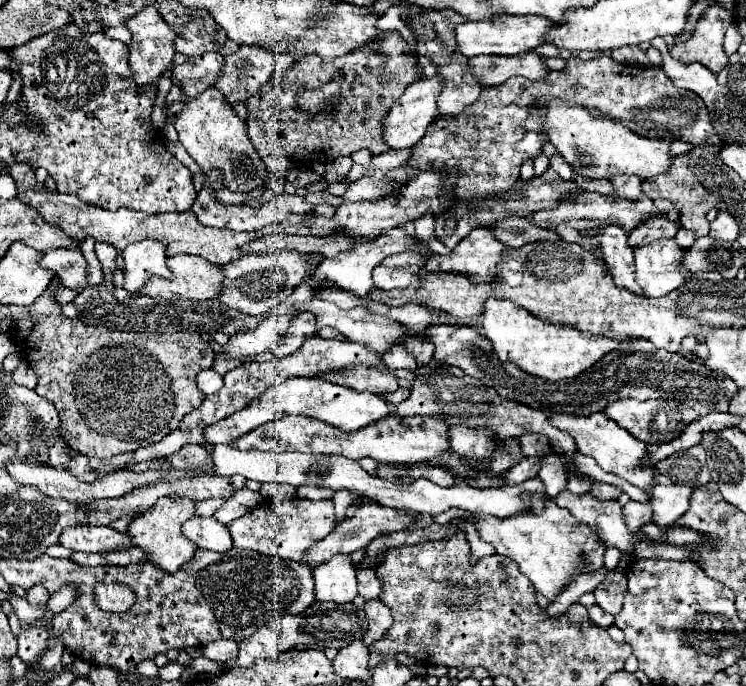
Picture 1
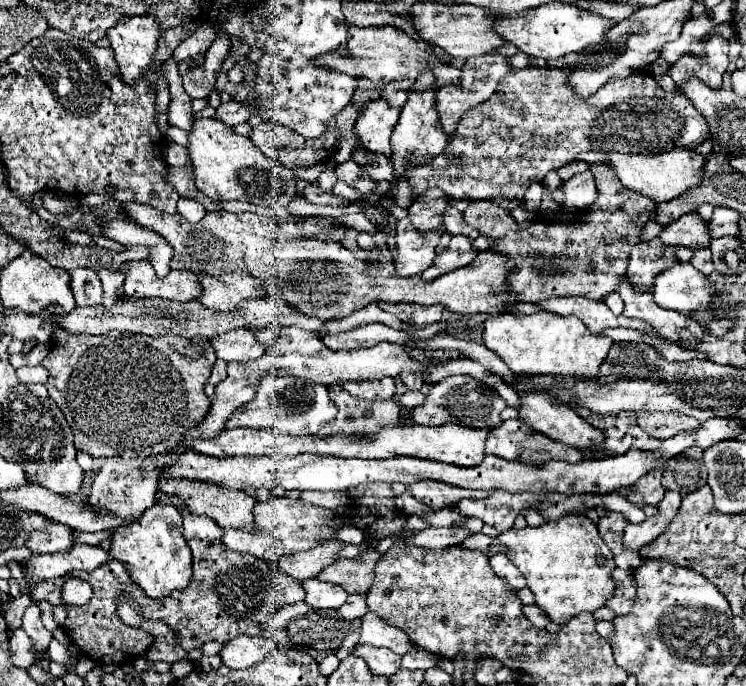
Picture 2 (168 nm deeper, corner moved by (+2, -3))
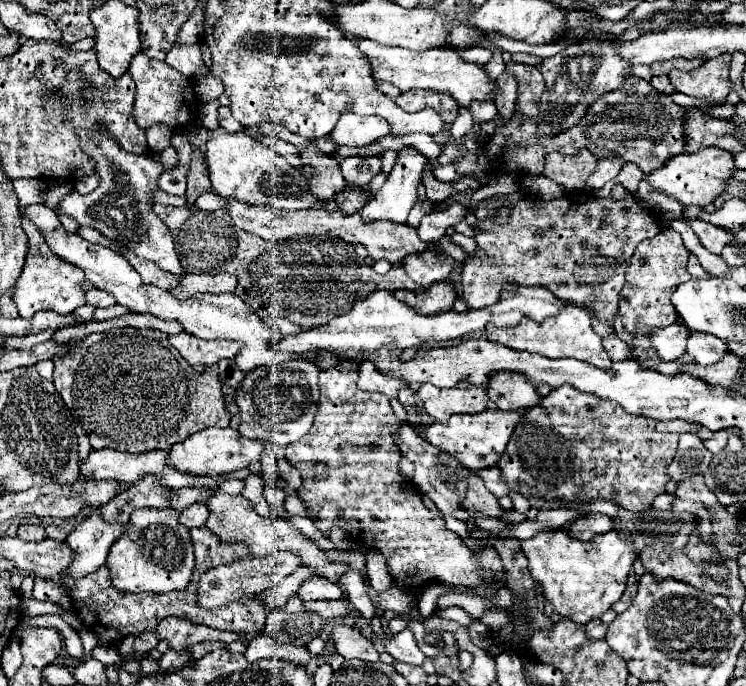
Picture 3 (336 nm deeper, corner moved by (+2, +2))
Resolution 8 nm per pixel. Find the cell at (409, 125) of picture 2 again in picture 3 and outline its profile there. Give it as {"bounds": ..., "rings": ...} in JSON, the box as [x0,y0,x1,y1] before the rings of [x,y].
{"bounds":[359,147,427,223],"rings":[[[411,147],[401,149],[401,151],[399,151],[399,157],[397,157],[397,163],[395,163],[393,171],[389,173],[385,185],[377,191],[375,199],[369,201],[369,203],[359,211],[361,219],[363,219],[365,223],[369,223],[369,221],[379,221],[379,219],[389,219],[389,221],[393,221],[393,223],[405,223],[405,221],[407,221],[407,215],[409,215],[409,211],[411,211],[411,207],[413,207],[415,201],[417,201],[417,187],[419,187],[419,183],[421,183],[421,173],[423,173],[423,165],[425,165],[425,163],[427,163],[427,157],[421,155],[421,153],[417,153],[415,149],[411,149]]]}

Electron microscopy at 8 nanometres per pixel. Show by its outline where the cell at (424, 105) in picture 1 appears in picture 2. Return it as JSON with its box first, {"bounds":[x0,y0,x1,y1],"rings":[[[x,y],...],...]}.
{"bounds":[357,100,401,156],"rings":[[[387,100],[369,102],[363,114],[357,118],[357,132],[361,136],[361,146],[369,152],[381,152],[389,156],[391,150],[391,132],[399,122],[401,108],[389,106]]]}

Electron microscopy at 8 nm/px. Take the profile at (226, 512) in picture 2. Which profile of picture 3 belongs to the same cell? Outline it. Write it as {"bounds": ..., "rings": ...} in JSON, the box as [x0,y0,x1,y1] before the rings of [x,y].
{"bounds":[207,489,349,583],"rings":[[[217,489],[213,499],[207,501],[209,507],[209,519],[207,527],[225,543],[243,543],[249,549],[249,555],[253,557],[269,557],[275,551],[291,551],[301,559],[301,565],[315,569],[317,575],[327,577],[333,583],[339,583],[341,573],[345,575],[349,571],[347,563],[333,563],[327,559],[327,553],[311,539],[307,539],[299,529],[295,529],[289,521],[283,519],[267,519],[253,511],[249,501],[245,501],[241,495],[227,495],[225,491]]]}

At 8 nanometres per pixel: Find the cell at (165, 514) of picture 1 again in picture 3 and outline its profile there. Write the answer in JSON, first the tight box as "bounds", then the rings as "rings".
{"bounds":[105,509,195,593],"rings":[[[135,509],[129,529],[111,545],[105,567],[111,573],[113,587],[123,593],[183,591],[195,567],[189,529],[179,523],[175,509]]]}

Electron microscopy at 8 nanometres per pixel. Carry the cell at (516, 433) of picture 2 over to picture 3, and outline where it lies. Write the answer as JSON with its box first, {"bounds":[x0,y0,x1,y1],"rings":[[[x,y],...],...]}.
{"bounds":[499,385,679,511],"rings":[[[563,385],[561,389],[551,391],[537,409],[531,409],[521,419],[511,439],[511,443],[519,447],[517,439],[521,439],[521,459],[519,453],[507,451],[499,461],[499,469],[505,471],[505,477],[501,479],[525,499],[537,497],[545,501],[577,503],[605,499],[629,511],[645,511],[657,495],[665,493],[665,483],[669,481],[667,467],[675,459],[679,435],[657,433],[655,421],[649,421],[649,417],[629,417],[629,413],[625,413],[621,405],[613,405],[613,401],[601,401],[599,397],[573,389],[571,385]]]}

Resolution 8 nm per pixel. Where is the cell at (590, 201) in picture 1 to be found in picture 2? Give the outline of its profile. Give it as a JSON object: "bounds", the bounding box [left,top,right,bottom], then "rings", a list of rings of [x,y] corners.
{"bounds":[659,212,709,246],"rings":[[[697,212],[683,214],[679,220],[663,226],[659,240],[671,246],[709,246],[709,234],[705,234],[707,222]]]}

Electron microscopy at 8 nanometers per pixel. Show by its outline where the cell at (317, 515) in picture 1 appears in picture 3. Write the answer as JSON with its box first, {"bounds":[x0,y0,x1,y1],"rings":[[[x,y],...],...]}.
{"bounds":[241,475,271,517],"rings":[[[249,475],[245,479],[245,487],[241,489],[241,495],[251,503],[251,507],[261,513],[263,517],[271,517],[271,511],[269,511],[269,505],[265,501],[265,495],[263,495],[263,479],[257,477],[257,475]]]}

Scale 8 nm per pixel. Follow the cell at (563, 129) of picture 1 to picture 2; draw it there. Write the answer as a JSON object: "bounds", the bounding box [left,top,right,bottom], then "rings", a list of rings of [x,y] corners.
{"bounds":[605,148,705,202],"rings":[[[673,148],[663,154],[621,154],[621,152],[605,152],[609,160],[609,168],[617,174],[625,188],[637,190],[657,202],[671,200],[681,196],[685,190],[701,184],[701,170],[705,158],[687,148]]]}

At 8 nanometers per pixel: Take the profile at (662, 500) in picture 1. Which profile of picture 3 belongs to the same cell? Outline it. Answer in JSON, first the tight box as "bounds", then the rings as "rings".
{"bounds":[521,529,635,625],"rings":[[[549,529],[529,541],[521,541],[521,551],[529,559],[529,571],[543,587],[545,599],[549,599],[561,617],[569,617],[579,625],[599,619],[625,591],[627,573],[635,561],[633,545],[621,541],[617,533],[609,531],[597,535],[591,541],[577,541],[569,537],[565,529]]]}

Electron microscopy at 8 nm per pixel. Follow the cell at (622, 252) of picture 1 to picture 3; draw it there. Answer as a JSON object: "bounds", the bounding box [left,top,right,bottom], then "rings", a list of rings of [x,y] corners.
{"bounds":[687,333,727,365],"rings":[[[695,333],[695,339],[691,341],[687,353],[695,357],[699,365],[711,365],[721,361],[721,357],[727,353],[727,345],[715,337],[715,335],[705,335],[705,333]]]}

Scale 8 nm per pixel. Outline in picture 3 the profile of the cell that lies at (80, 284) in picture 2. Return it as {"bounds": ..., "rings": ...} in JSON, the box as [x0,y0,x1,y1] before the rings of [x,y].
{"bounds":[87,289,117,307],"rings":[[[91,289],[87,293],[87,303],[93,305],[93,307],[111,307],[111,305],[117,305],[115,297],[107,291],[101,291],[101,289]]]}

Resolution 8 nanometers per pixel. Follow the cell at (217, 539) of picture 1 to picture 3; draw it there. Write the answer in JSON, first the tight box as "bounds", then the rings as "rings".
{"bounds":[179,503,209,529],"rings":[[[193,503],[179,513],[179,521],[189,529],[203,527],[207,521],[207,515],[209,515],[209,509],[205,503]]]}

